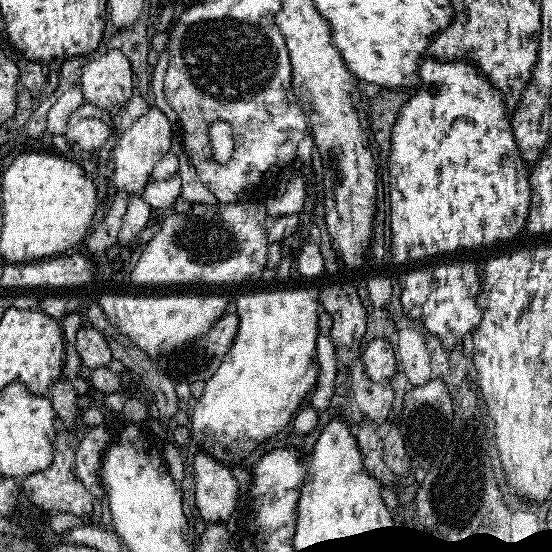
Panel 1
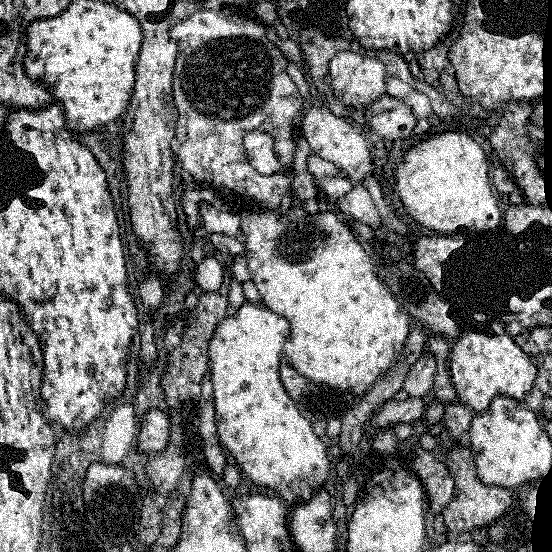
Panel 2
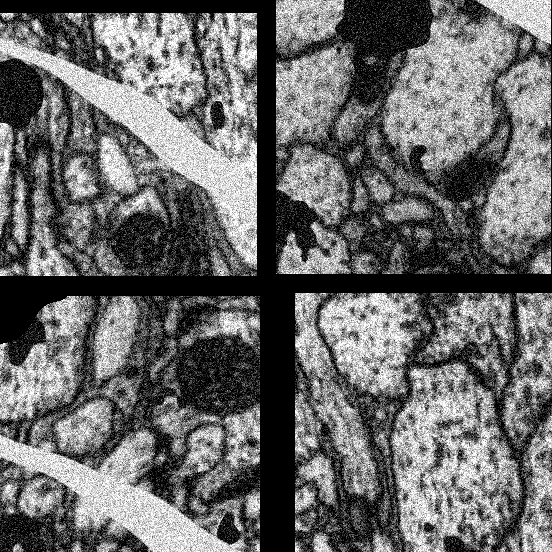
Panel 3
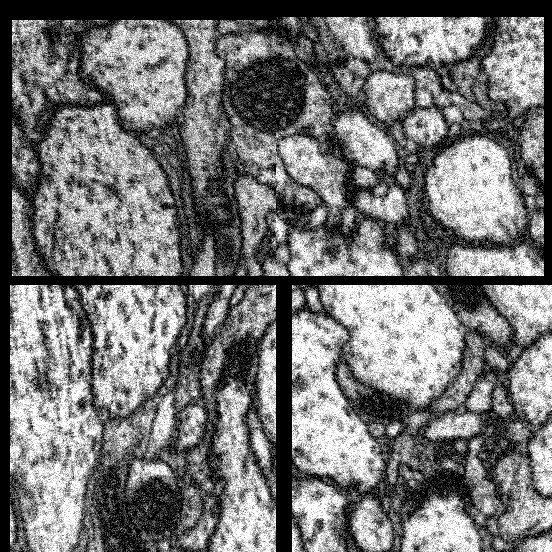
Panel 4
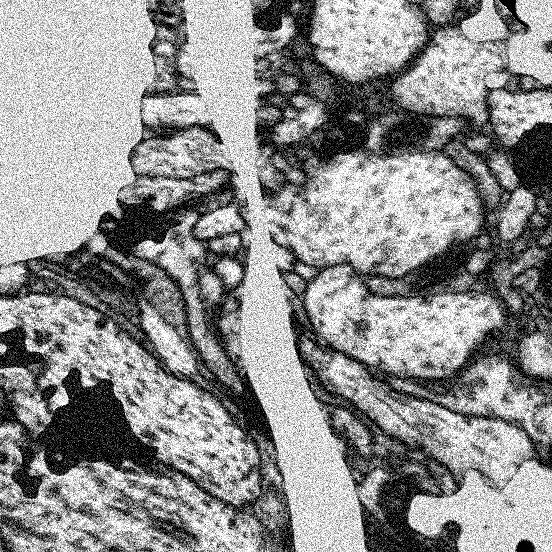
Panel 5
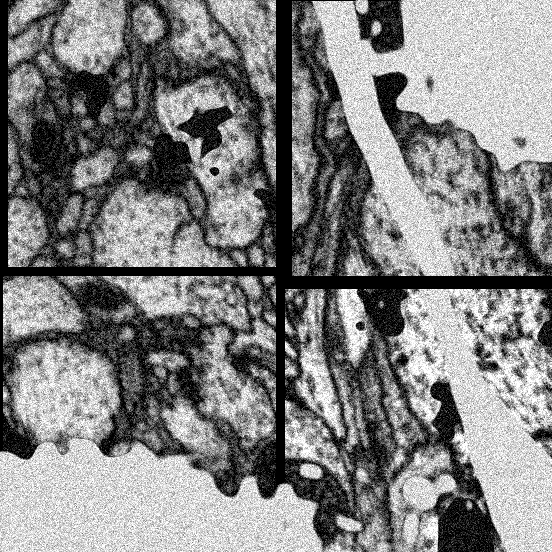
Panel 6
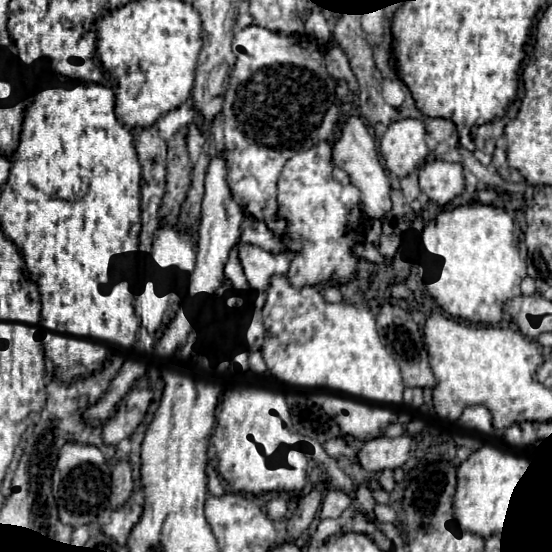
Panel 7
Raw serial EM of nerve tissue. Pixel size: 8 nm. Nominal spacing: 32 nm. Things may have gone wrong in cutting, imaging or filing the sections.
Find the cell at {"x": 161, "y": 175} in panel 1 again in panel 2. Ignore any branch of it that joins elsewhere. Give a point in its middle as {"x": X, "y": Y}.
{"x": 320, "y": 169}

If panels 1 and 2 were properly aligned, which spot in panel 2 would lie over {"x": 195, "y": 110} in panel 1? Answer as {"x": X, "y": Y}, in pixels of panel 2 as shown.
{"x": 272, "y": 120}

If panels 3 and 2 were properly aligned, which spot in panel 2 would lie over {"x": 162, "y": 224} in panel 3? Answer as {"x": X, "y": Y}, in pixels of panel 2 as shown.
{"x": 90, "y": 503}

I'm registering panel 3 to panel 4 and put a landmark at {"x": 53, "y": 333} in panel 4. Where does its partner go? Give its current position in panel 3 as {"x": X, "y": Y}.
{"x": 231, "y": 18}

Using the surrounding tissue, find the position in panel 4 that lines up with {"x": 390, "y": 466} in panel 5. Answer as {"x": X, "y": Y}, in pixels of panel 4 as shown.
{"x": 177, "y": 474}

